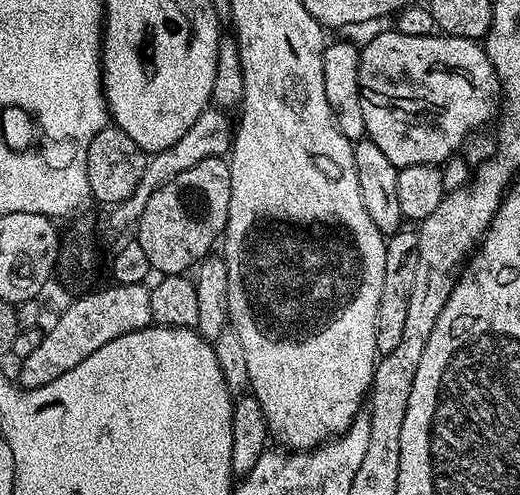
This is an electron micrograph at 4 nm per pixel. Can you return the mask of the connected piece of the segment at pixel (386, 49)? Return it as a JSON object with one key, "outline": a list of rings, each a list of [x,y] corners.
{"outline":[[[388,31],[380,34],[366,45],[360,46],[359,49],[361,55],[359,87],[361,88],[361,100],[367,106],[367,137],[368,140],[375,143],[375,147],[379,147],[379,151],[383,151],[383,155],[387,155],[387,159],[391,159],[391,163],[397,166],[398,169],[406,169],[408,165],[440,166],[462,148],[470,132],[485,127],[488,121],[490,124],[499,112],[501,84],[491,59],[485,54],[484,44],[478,43],[471,38],[450,37],[446,35],[436,36],[428,37],[425,33],[395,33],[395,31]]]}

